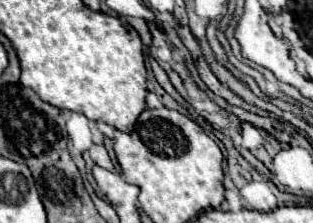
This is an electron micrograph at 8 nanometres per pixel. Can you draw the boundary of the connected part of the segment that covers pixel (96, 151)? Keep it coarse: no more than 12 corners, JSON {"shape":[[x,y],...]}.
{"shape":[[92,145],[90,157],[96,165],[116,171],[104,145]]}

